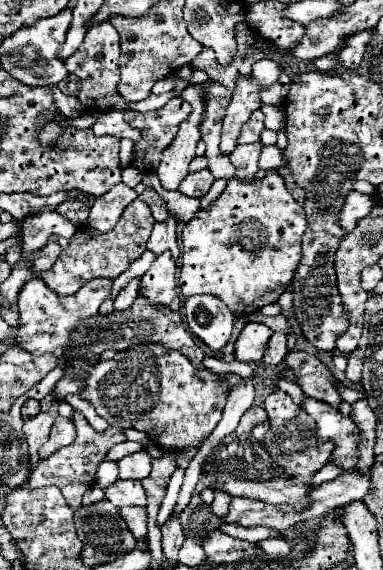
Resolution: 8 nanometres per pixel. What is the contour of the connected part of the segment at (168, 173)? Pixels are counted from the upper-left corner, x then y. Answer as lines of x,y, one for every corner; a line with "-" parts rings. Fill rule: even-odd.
201,85
187,87
181,97
193,107
193,113
189,115
189,121
181,125
177,141
173,141
173,145
169,145
169,149
165,149
163,153
161,165
157,169
163,189
179,189
179,183
187,175
189,163
195,159
195,147
201,135
197,133
197,125
201,125
201,117
205,111
205,105
201,105

